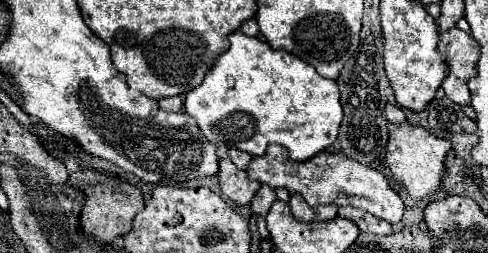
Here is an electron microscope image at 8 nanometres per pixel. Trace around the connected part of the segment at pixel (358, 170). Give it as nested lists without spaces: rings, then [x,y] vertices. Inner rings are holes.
[[[270,144],[266,154],[260,158],[254,158],[252,164],[246,168],[246,172],[252,180],[258,180],[258,182],[268,184],[272,188],[282,186],[290,194],[294,194],[294,192],[302,194],[304,200],[308,202],[308,206],[326,206],[326,204],[354,206],[358,210],[368,210],[370,214],[374,214],[390,224],[396,224],[402,218],[404,202],[390,188],[384,174],[348,158],[346,154],[320,152],[304,162],[294,162],[288,158],[284,146]],[[346,196],[350,196],[350,198],[346,198]]]

